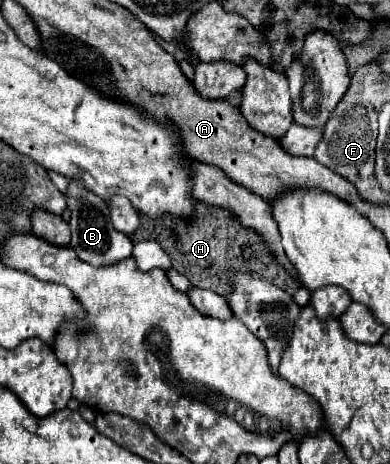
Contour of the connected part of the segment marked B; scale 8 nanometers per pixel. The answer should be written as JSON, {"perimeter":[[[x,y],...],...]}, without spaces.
{"perimeter":[[[71,181],[69,183],[69,191],[67,191],[67,207],[71,209],[71,249],[75,249],[77,257],[89,265],[95,267],[107,267],[113,263],[119,263],[123,259],[127,259],[131,255],[133,243],[127,235],[123,235],[121,231],[113,229],[111,221],[109,221],[109,205],[105,201],[101,201],[95,193],[87,191],[81,181]]]}

